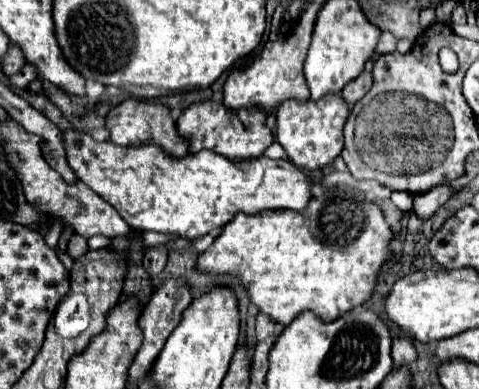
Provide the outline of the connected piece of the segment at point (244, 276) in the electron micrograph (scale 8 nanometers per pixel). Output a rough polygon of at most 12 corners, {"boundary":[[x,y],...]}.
{"boundary":[[352,188],[234,216],[198,256],[276,324],[334,322],[390,258]]}

